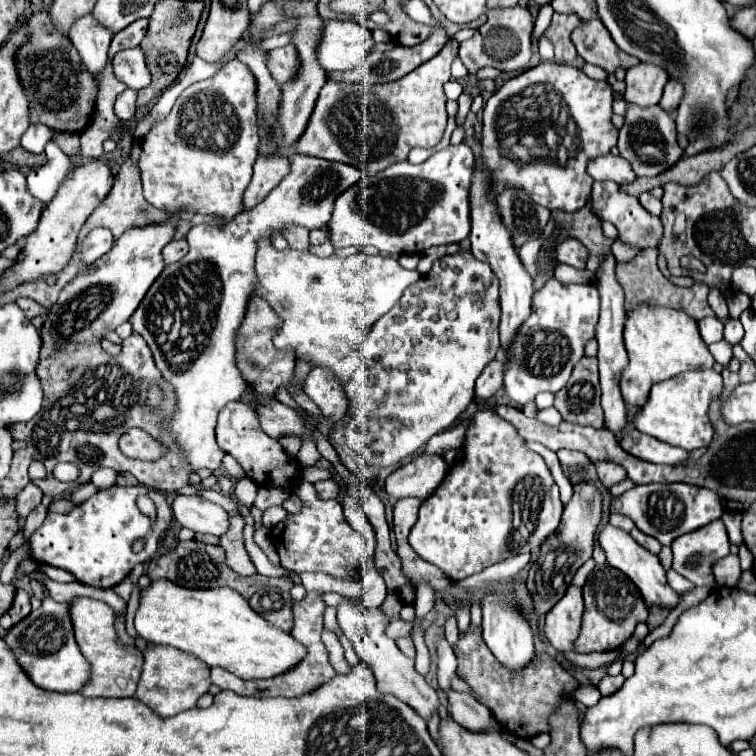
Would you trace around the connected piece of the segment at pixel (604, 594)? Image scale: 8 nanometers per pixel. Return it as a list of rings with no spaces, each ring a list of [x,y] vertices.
[[[604,564],[594,566],[594,570],[588,574],[588,580],[584,584],[584,616],[580,634],[574,642],[574,652],[578,654],[590,654],[590,652],[608,652],[620,646],[628,634],[634,632],[634,626],[638,622],[646,622],[648,618],[648,606],[636,588],[636,584],[622,574],[620,570]]]

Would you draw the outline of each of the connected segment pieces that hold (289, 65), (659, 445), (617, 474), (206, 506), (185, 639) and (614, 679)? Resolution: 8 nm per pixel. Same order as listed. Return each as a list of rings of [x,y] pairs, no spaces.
[[[288,44],[288,46],[272,50],[272,54],[268,54],[268,68],[272,78],[278,84],[286,84],[294,80],[300,72],[300,56],[296,46]]]
[[[638,430],[624,432],[620,438],[620,446],[628,454],[632,454],[640,460],[646,460],[646,462],[654,462],[654,464],[680,464],[688,456],[686,450],[664,444],[664,442],[660,442],[648,434],[642,434]]]
[[[600,462],[596,464],[596,468],[598,468],[598,478],[604,488],[612,488],[614,484],[620,484],[622,480],[628,478],[626,470],[614,462]]]
[[[176,496],[174,504],[174,518],[194,530],[194,532],[202,532],[202,534],[214,534],[220,536],[224,534],[224,530],[228,530],[228,514],[222,506],[208,502],[204,498],[198,496]]]
[[[166,578],[150,582],[150,586],[140,588],[140,604],[136,610],[136,632],[146,642],[174,646],[182,652],[194,654],[198,660],[208,666],[220,666],[238,678],[254,680],[254,678],[272,678],[284,670],[290,670],[304,658],[304,646],[296,642],[288,632],[276,630],[264,618],[260,618],[248,604],[246,598],[236,594],[232,588],[210,588],[210,590],[192,590],[184,586],[176,586]]]
[[[620,674],[620,676],[604,676],[604,678],[600,680],[600,684],[598,684],[598,690],[600,690],[602,696],[610,696],[610,694],[614,694],[616,690],[622,688],[624,680],[626,680],[626,678],[624,678],[622,674]]]

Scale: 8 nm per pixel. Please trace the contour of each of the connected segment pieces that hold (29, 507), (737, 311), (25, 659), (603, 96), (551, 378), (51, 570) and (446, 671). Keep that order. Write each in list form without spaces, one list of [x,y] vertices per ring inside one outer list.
[[[30,482],[18,496],[16,496],[16,512],[20,518],[26,518],[42,500],[42,490]]]
[[[738,292],[734,297],[727,300],[729,316],[739,319],[743,311],[751,308],[751,303],[751,298],[748,295]]]
[[[44,598],[38,610],[32,610],[24,620],[6,630],[4,642],[14,652],[26,676],[42,690],[78,692],[84,680],[88,680],[88,662],[76,646],[72,624],[68,618],[68,604]]]
[[[540,62],[538,66],[518,74],[502,84],[484,106],[482,128],[482,154],[486,168],[492,174],[492,182],[518,186],[548,210],[576,212],[586,206],[592,190],[592,178],[586,174],[588,160],[610,152],[618,140],[618,128],[610,120],[612,116],[612,90],[608,82],[588,78],[580,68],[556,62]]]
[[[554,276],[534,292],[532,314],[512,338],[510,350],[502,356],[504,390],[520,406],[532,402],[538,392],[558,392],[570,378],[574,364],[584,356],[584,346],[596,334],[600,298],[594,284],[560,284]]]
[[[54,566],[42,568],[42,574],[46,574],[50,580],[56,580],[56,582],[72,582],[72,580],[74,580],[66,570],[58,570],[58,568],[54,568]]]
[[[442,638],[438,642],[438,684],[444,692],[450,690],[450,680],[456,676],[456,666],[458,666],[456,656],[448,642]]]

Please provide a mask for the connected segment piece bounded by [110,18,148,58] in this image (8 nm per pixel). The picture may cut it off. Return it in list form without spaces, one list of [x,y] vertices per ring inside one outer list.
[[[142,18],[138,22],[132,22],[132,26],[126,26],[124,30],[120,30],[118,34],[114,34],[112,38],[112,44],[110,44],[110,58],[122,50],[122,48],[134,48],[140,44],[140,40],[144,38],[146,34],[146,28],[148,28],[148,20]]]

